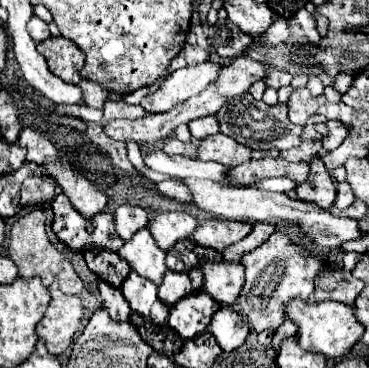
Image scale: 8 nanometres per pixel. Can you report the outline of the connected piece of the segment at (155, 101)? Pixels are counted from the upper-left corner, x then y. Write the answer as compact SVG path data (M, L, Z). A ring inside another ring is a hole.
M211 60L197 64L197 66L179 68L163 80L163 84L159 86L157 92L145 96L141 100L141 106L153 114L167 112L175 104L185 102L185 100L193 98L195 94L199 94L211 80L215 80L215 76L219 74L219 68L221 68L221 64L211 62Z

